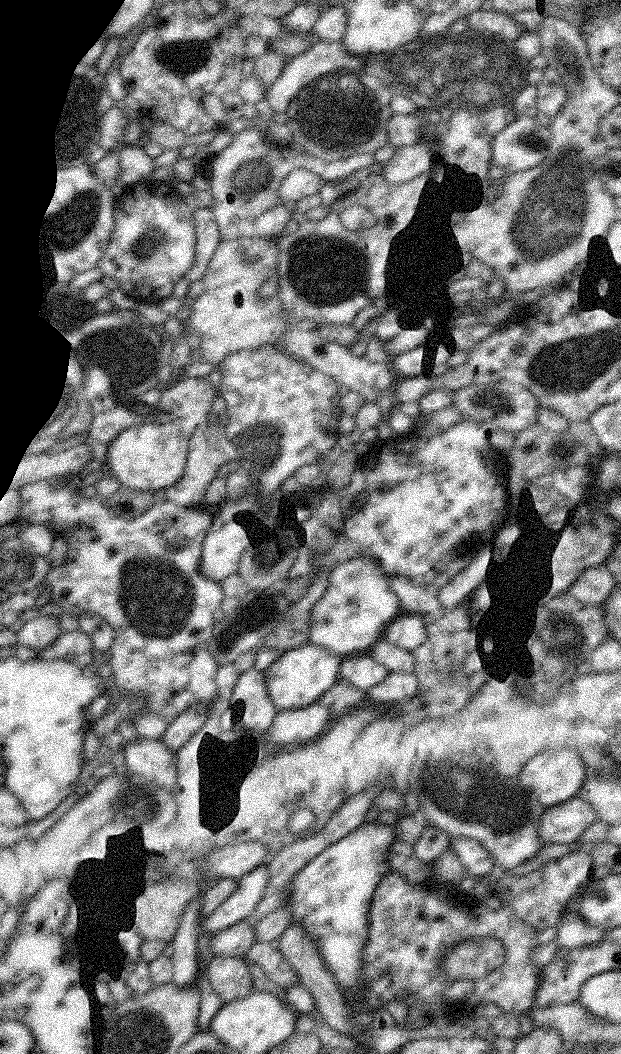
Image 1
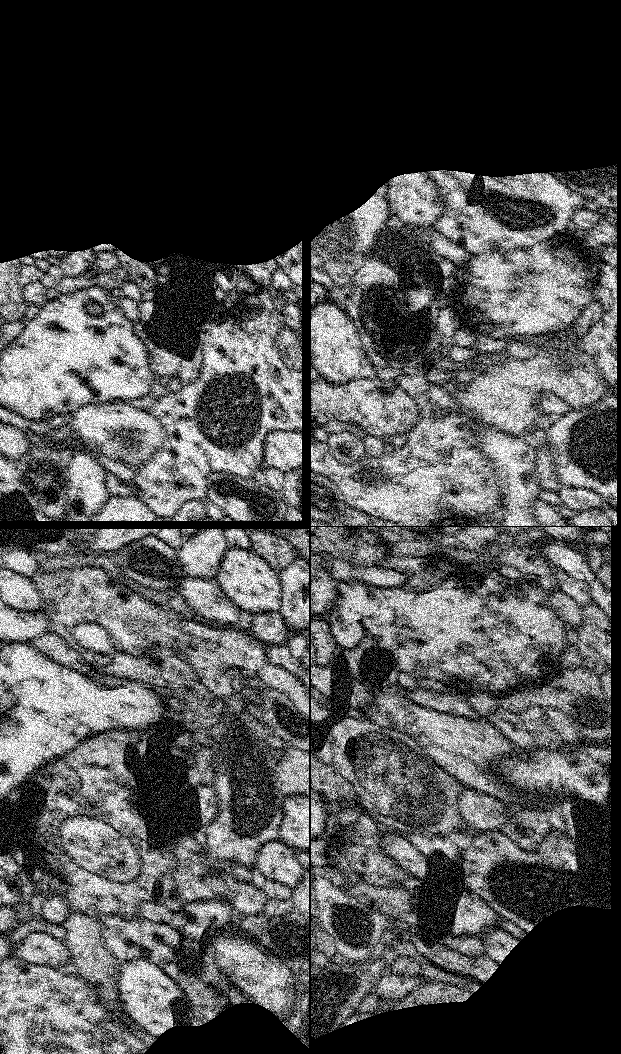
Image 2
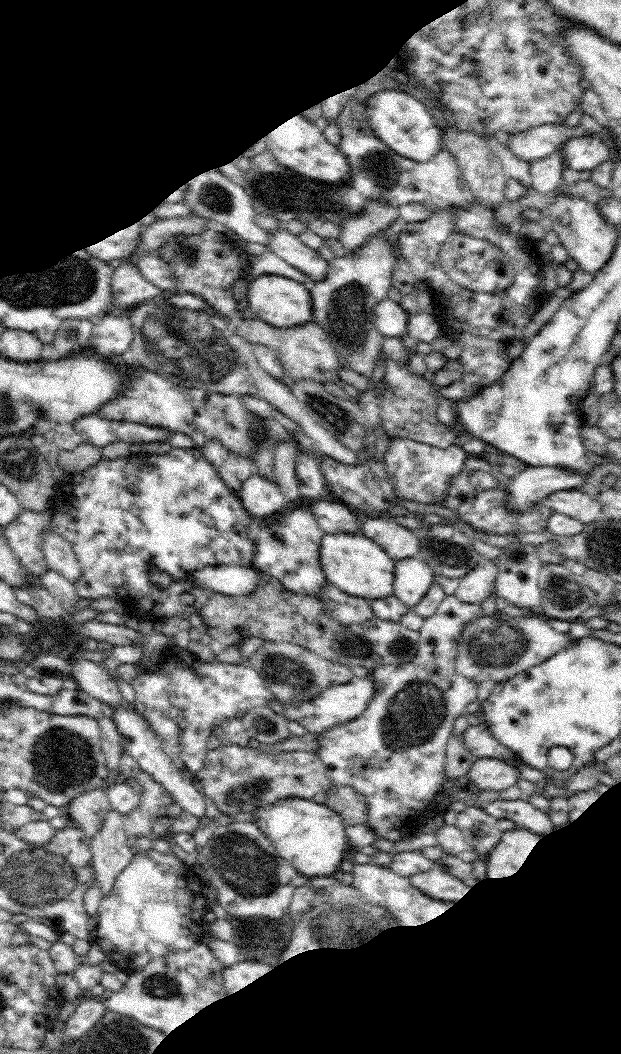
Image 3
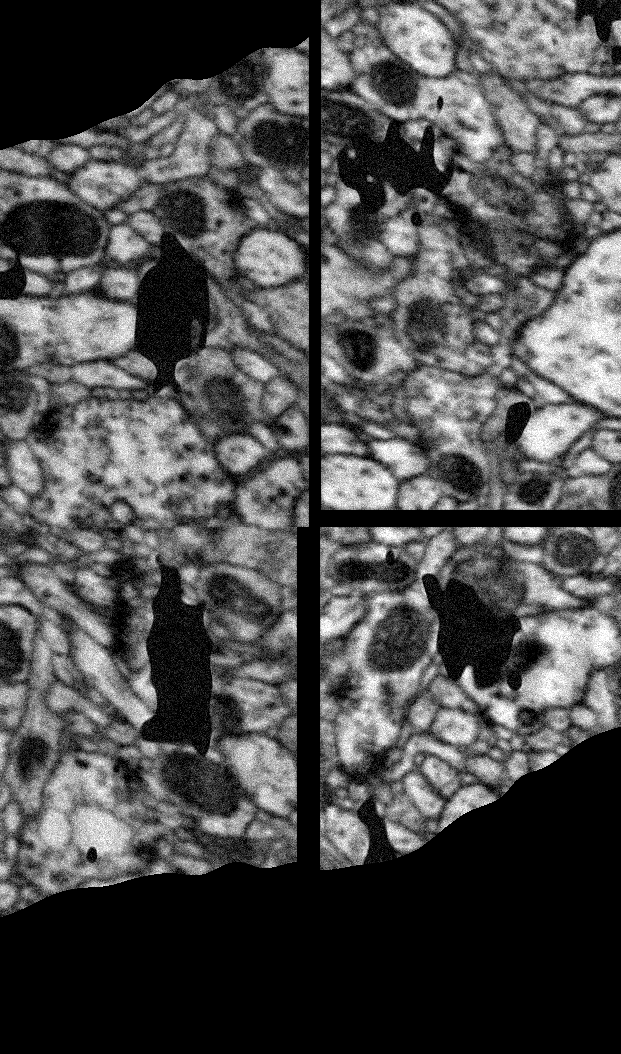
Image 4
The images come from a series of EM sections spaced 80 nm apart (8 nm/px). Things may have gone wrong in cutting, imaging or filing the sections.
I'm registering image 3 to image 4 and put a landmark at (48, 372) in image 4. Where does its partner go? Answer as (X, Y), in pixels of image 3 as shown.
(52, 433)

